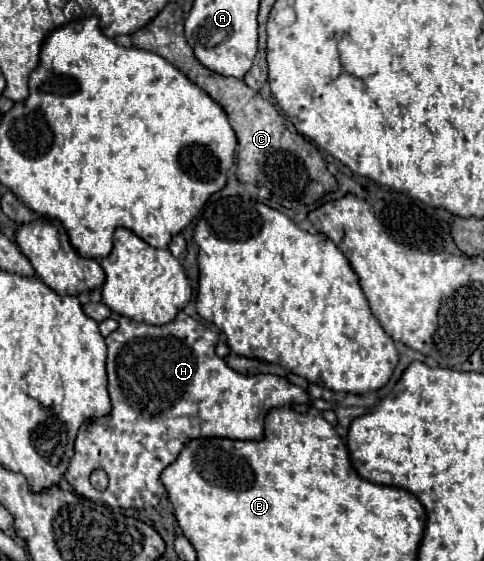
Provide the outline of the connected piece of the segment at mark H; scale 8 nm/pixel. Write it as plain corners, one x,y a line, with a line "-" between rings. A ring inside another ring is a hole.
184,311
176,315
174,321
168,325
148,325
128,317
120,317
118,329
106,337
108,345
108,393
112,401
112,411
104,417
88,419
78,429
74,455
70,459
68,471
64,479
70,487
90,499
90,501
104,501
110,507
122,509
148,509
156,507
166,493
162,485
162,471
172,465
180,451
192,439
200,437
224,437
224,439
240,439
240,441
260,441
264,439
264,419
270,409
276,407
290,407
290,405
310,405
310,395
284,377
278,375
238,375
216,355
214,347
218,341
218,333
192,317
-
102,469
106,471
110,485
106,491
96,491
90,485
90,473

